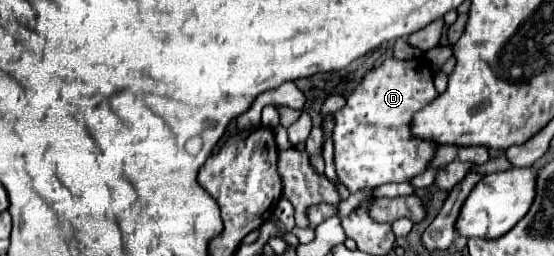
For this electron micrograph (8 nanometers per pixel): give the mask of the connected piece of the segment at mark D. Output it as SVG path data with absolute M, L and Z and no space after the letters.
M386 59L380 67L372 69L366 73L366 77L358 83L358 87L348 95L348 101L344 109L334 113L334 163L336 163L336 173L338 181L346 185L346 189L352 193L362 187L378 187L384 183L402 183L410 181L412 177L424 173L428 165L432 163L438 145L432 141L418 141L414 135L410 135L410 121L414 119L414 113L424 109L434 97L440 93L434 87L434 75L428 65L418 67L418 59Z

